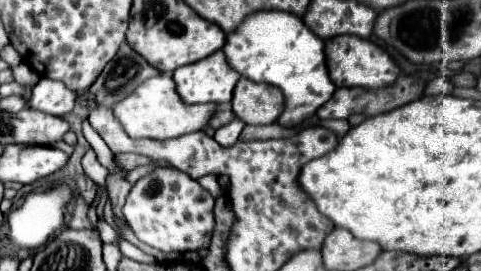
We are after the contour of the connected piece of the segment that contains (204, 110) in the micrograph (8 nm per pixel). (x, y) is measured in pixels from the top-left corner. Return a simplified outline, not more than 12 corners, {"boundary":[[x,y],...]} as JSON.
{"boundary":[[161,73],[117,101],[133,139],[201,131],[215,105],[185,105]]}

